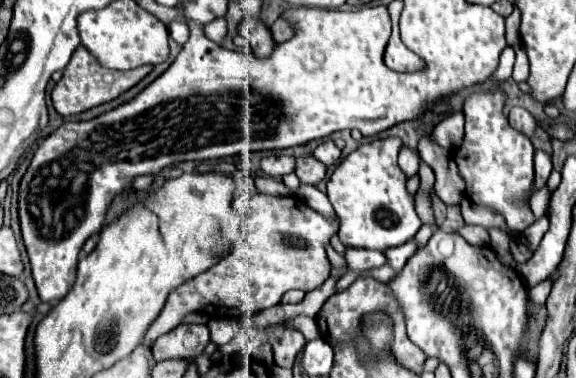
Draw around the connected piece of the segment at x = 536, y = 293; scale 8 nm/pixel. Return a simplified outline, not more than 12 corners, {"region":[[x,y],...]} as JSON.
{"region":[[540,282],[528,290],[532,312],[546,306],[550,282]]}

